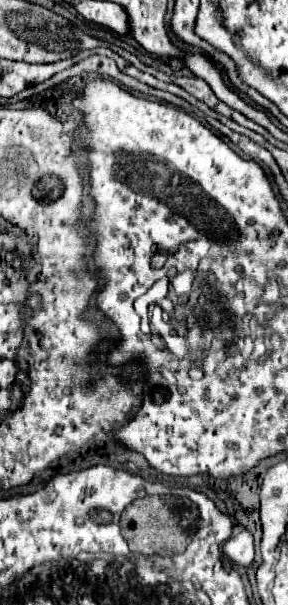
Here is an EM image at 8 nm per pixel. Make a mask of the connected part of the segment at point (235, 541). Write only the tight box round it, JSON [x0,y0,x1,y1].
[223,530,255,566]

